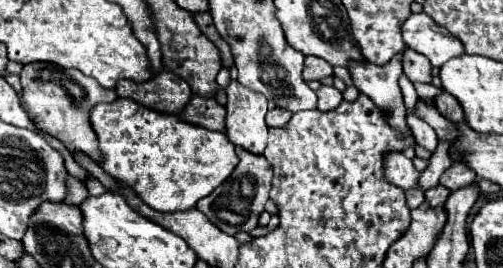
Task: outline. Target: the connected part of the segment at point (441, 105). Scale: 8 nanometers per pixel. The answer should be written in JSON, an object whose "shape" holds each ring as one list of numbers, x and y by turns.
{"shape":[[440,92,440,94,434,98,434,104,436,104,436,108,442,112,442,116,444,116,446,120,464,122,462,106,460,106,458,100,456,100,454,96,450,96,448,92]]}

